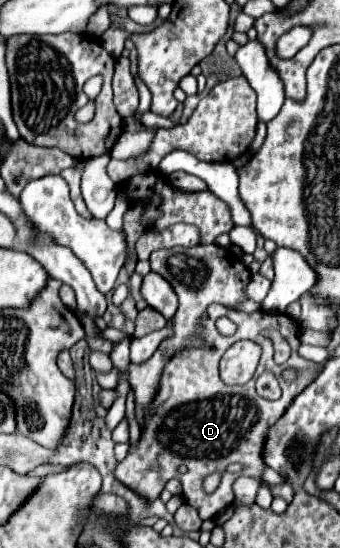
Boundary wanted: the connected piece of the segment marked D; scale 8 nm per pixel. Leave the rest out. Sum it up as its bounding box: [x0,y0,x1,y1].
[115,305,319,519]

